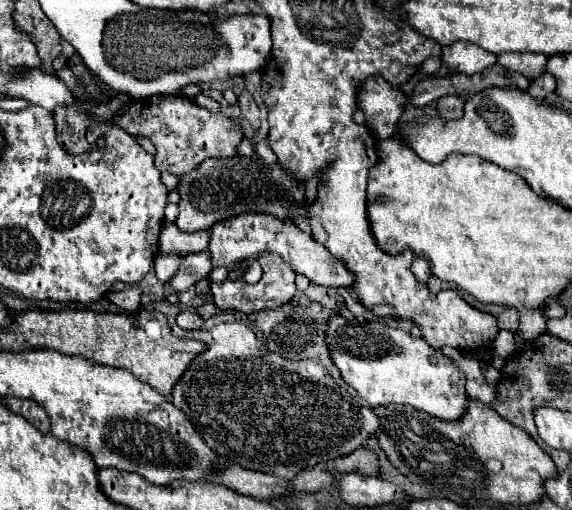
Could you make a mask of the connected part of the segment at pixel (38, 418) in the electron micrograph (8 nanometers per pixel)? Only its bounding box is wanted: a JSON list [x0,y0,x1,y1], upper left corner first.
[20,401,50,433]

